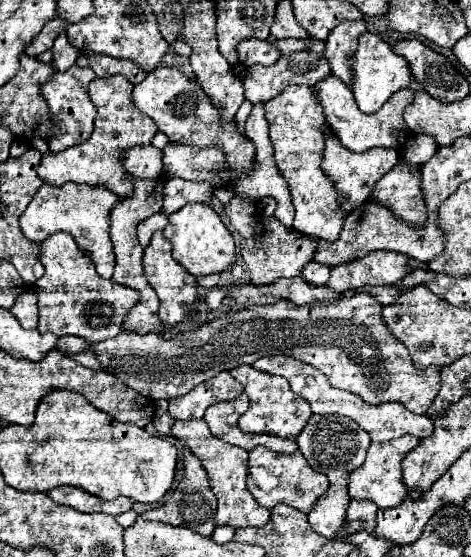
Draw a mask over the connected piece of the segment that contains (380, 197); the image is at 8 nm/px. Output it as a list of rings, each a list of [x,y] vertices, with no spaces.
[[[401,157],[397,165],[377,181],[371,199],[389,207],[397,217],[417,227],[421,227],[427,219],[419,189],[419,167],[405,163]]]

